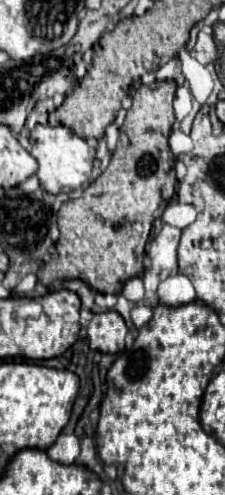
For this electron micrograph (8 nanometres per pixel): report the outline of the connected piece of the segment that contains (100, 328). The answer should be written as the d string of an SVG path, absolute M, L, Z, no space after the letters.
M115 310L95 314L87 326L89 346L99 352L107 354L121 352L125 348L125 336L127 336L125 320Z

